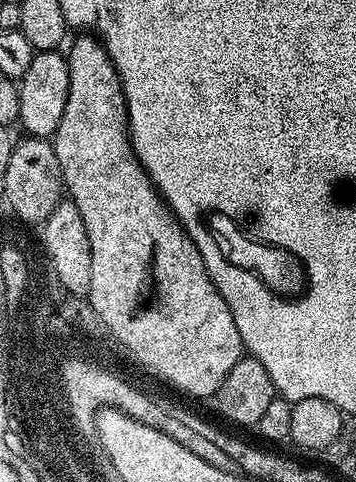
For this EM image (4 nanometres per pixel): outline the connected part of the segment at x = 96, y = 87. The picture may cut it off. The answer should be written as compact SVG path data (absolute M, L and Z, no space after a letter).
M78 36L74 43L69 43L70 50L66 54L66 64L68 70L68 104L64 104L64 116L60 120L58 130L52 135L56 160L60 160L62 169L62 185L69 201L76 204L80 212L80 220L84 220L84 232L88 232L88 248L92 252L92 284L90 285L89 301L92 310L99 311L106 322L114 327L114 331L121 335L122 341L130 346L139 358L144 362L149 362L154 369L161 370L168 378L182 387L185 395L194 398L206 398L217 395L218 389L222 387L222 382L232 372L232 368L243 356L242 341L240 332L236 332L236 320L232 320L232 312L228 304L224 304L224 296L216 288L216 284L208 276L208 268L196 248L196 244L186 234L186 229L178 223L174 213L169 206L162 201L162 195L154 189L154 183L146 175L146 170L138 163L138 158L134 155L134 149L130 143L130 128L126 124L126 101L122 92L122 82L118 79L116 68L108 56L106 47L102 45L97 37Z

